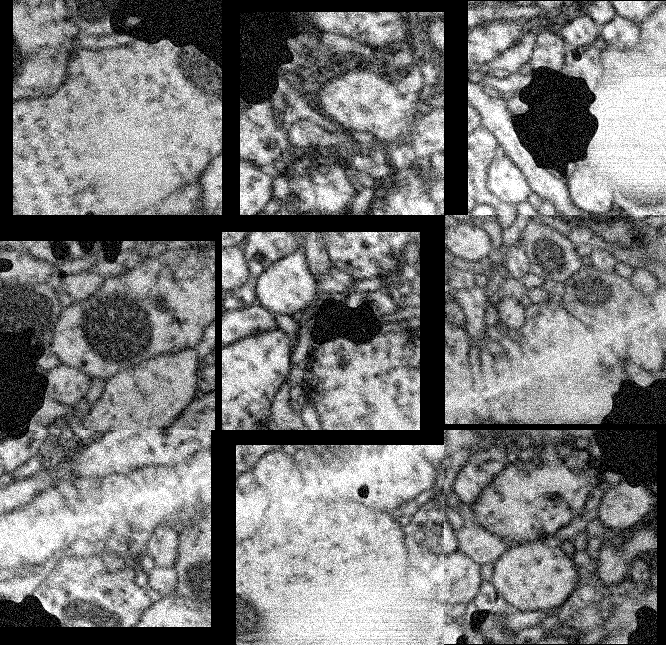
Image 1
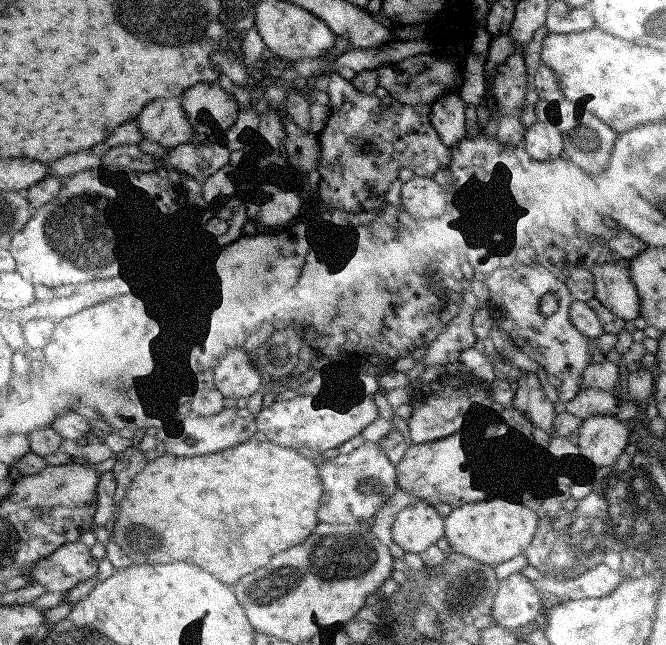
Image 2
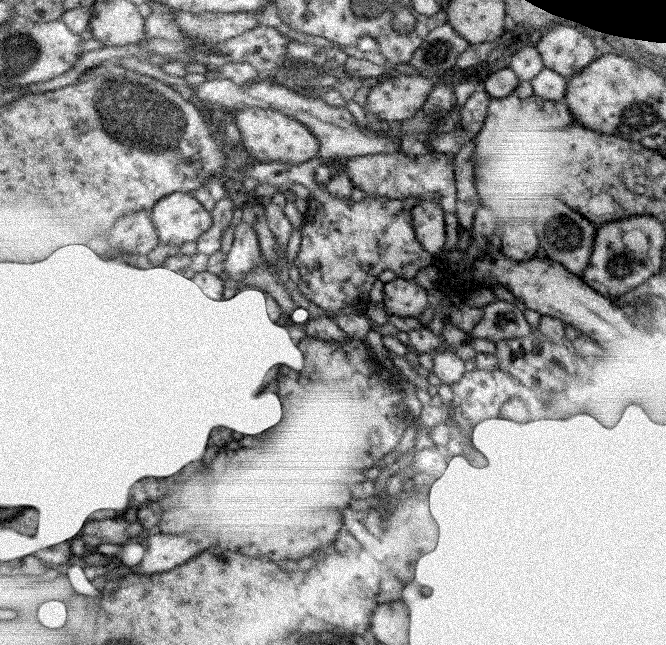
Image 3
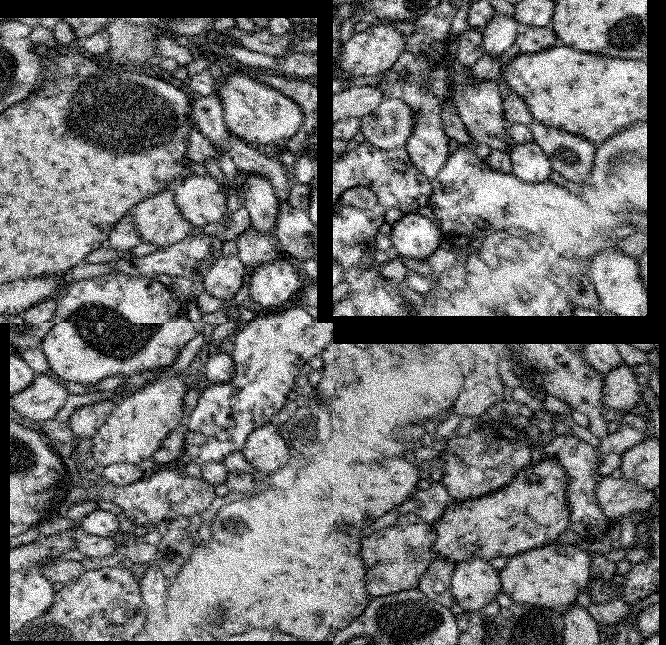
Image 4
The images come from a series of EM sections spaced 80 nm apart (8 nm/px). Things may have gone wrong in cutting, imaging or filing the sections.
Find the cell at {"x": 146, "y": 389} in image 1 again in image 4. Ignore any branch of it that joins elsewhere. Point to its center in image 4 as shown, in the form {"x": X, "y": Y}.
{"x": 139, "y": 426}

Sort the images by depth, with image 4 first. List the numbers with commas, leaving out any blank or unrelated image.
4, 2, 3, 1

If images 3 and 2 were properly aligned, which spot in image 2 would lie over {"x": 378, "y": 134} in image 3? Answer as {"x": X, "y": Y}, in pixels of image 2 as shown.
{"x": 402, "y": 34}

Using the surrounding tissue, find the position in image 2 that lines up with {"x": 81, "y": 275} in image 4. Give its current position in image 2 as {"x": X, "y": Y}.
{"x": 87, "y": 162}

